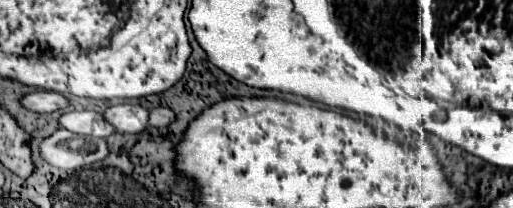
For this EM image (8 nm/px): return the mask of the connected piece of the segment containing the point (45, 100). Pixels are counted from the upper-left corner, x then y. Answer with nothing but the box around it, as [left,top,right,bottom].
[19,91,67,113]

